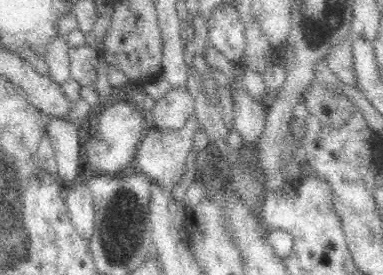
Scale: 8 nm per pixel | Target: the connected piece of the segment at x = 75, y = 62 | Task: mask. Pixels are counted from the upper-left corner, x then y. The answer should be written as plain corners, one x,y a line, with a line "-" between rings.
67,41
67,51
69,51
70,78
80,86
93,85
96,80
95,68
101,60
94,46
86,44
75,46

